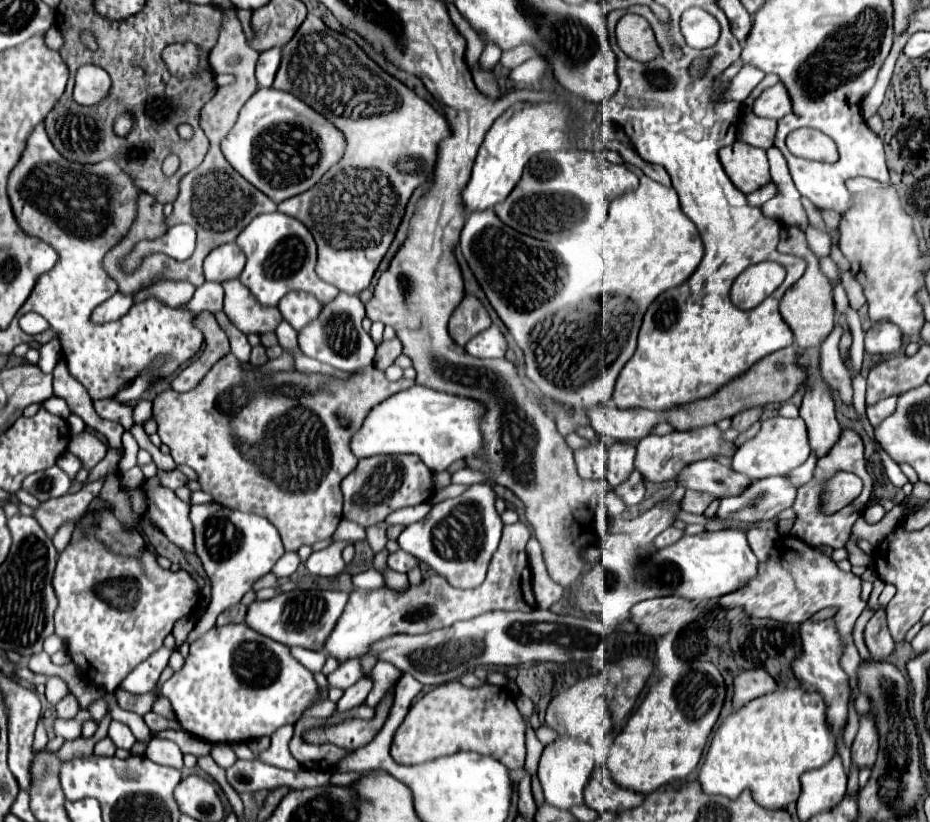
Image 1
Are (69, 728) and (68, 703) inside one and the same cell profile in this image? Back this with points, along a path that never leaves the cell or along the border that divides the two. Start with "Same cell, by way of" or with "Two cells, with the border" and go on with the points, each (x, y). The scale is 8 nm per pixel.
Two cells, with the border (54, 717), (61, 719), (72, 719), (73, 717), (75, 717), (75, 715), (77, 715), (77, 711), (79, 711), (80, 708)

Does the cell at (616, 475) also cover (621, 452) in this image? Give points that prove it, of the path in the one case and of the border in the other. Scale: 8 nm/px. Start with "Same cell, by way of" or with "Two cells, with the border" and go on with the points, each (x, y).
Same cell, by way of (621, 465)

